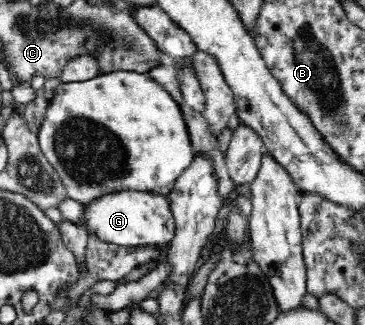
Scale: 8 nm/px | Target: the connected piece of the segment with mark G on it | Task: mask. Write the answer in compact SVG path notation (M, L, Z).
M125 191L117 194L103 196L95 200L93 204L85 206L85 223L89 225L89 231L101 240L119 246L130 246L131 248L143 248L150 246L151 251L162 253L169 248L171 240L175 236L175 217L171 212L171 207L167 198L149 192Z

